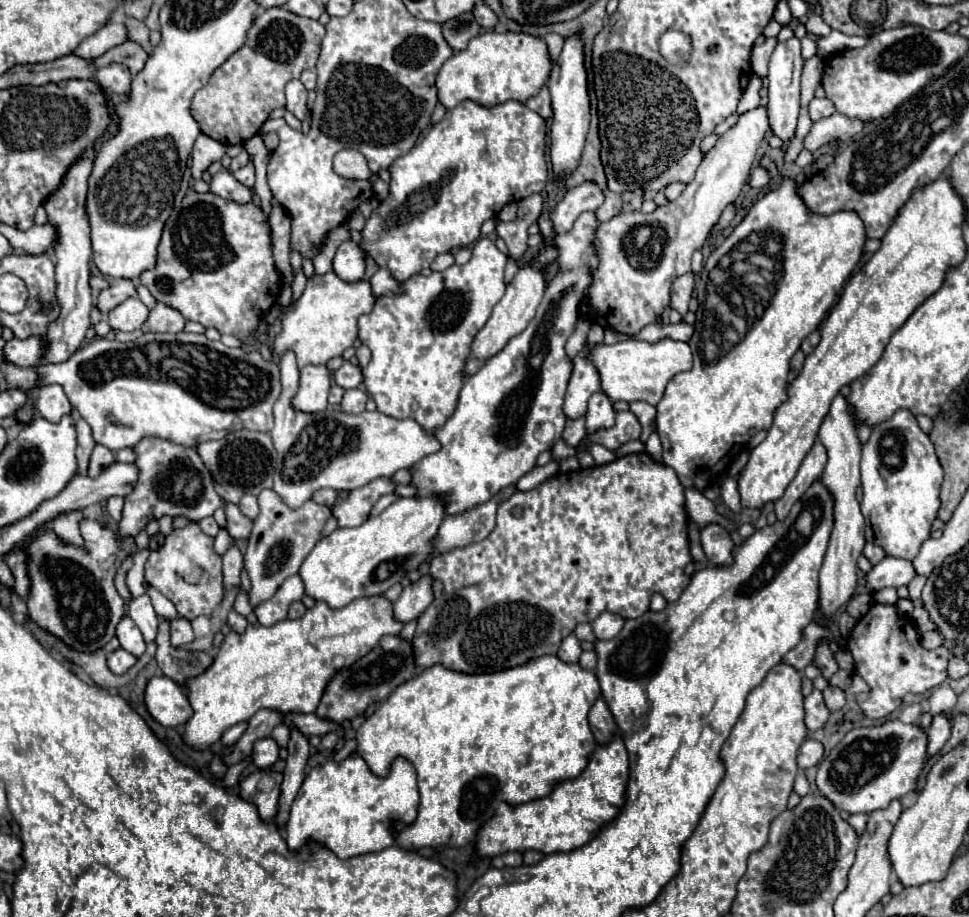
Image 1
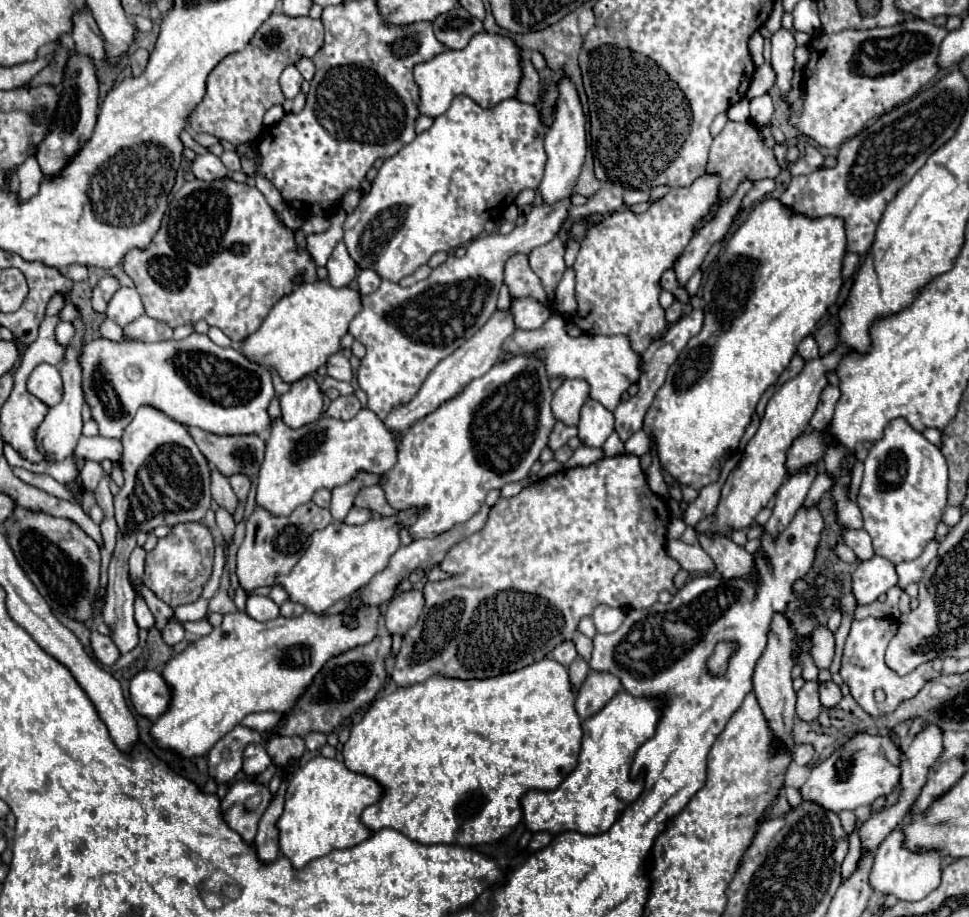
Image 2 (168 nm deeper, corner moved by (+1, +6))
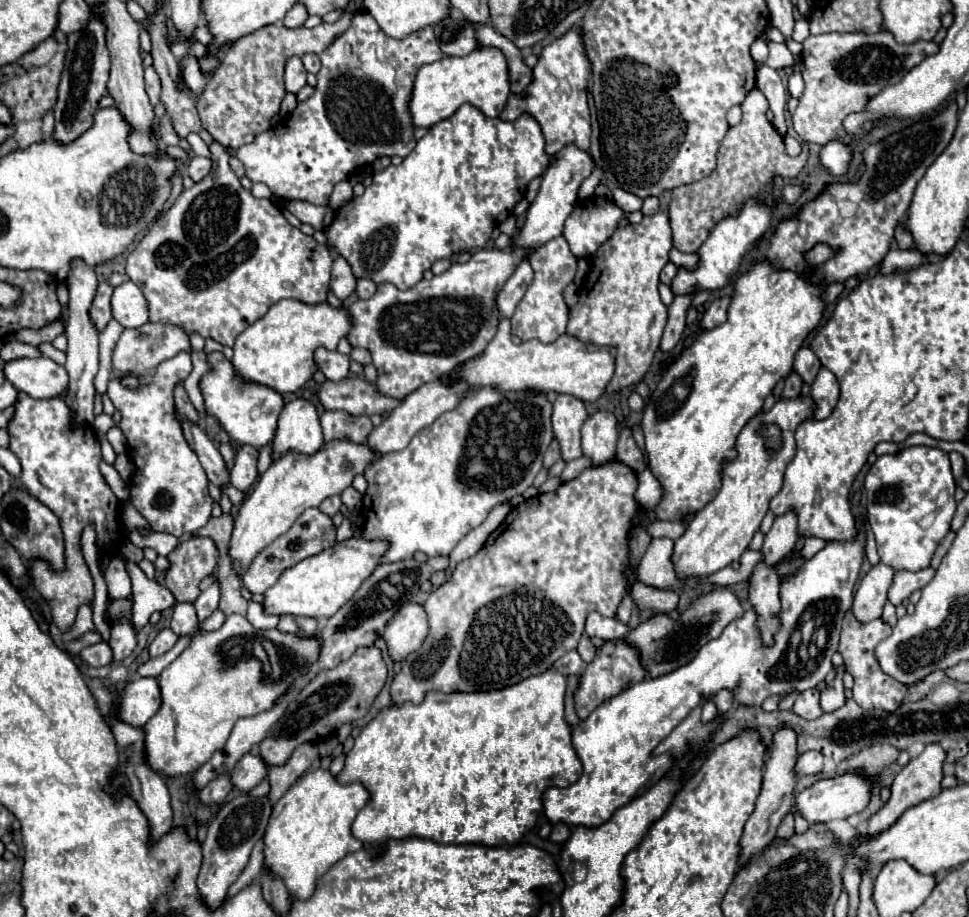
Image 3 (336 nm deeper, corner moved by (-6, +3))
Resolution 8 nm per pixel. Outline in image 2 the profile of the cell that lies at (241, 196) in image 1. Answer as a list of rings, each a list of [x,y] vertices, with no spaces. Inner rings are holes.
[[[211,153],[197,155],[197,159],[191,165],[191,171],[195,173],[197,179],[203,179],[203,181],[215,181],[215,179],[227,177],[227,169],[225,165],[221,165],[221,159]]]

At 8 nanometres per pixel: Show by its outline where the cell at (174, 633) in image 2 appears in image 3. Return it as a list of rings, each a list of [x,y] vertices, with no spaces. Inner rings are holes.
[[[164,628],[160,630],[160,634],[154,638],[154,642],[150,644],[148,652],[150,652],[150,658],[156,658],[156,656],[162,656],[164,652],[168,652],[174,644],[176,644],[178,636],[170,630],[170,628]]]

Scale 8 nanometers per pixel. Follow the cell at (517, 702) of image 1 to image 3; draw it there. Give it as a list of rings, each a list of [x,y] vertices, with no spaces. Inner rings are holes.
[[[546,670],[544,674],[530,676],[514,686],[492,690],[492,692],[428,692],[422,704],[406,702],[400,708],[390,706],[360,732],[360,736],[354,740],[352,750],[346,754],[344,768],[336,776],[340,784],[360,782],[368,792],[370,800],[368,804],[358,812],[354,824],[352,824],[352,836],[360,840],[364,846],[376,846],[384,844],[388,840],[404,840],[404,838],[428,838],[440,844],[482,844],[482,846],[512,846],[516,844],[538,820],[538,810],[542,810],[542,794],[550,786],[570,786],[580,778],[582,764],[576,756],[576,750],[572,746],[572,734],[570,726],[564,720],[564,694],[566,694],[566,678],[560,672]]]

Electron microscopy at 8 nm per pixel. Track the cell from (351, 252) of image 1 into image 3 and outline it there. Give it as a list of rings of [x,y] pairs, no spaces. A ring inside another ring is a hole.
[[[336,256],[334,258],[334,266],[332,266],[332,278],[330,278],[330,290],[334,292],[334,296],[338,300],[348,298],[356,288],[356,278],[350,270],[350,264],[342,258]]]

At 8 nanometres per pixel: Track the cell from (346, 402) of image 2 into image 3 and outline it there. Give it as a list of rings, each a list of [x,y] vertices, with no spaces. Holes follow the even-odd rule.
[[[330,410],[320,416],[324,442],[328,440],[352,440],[354,444],[364,442],[372,432],[372,420],[368,416],[352,416],[342,410]]]

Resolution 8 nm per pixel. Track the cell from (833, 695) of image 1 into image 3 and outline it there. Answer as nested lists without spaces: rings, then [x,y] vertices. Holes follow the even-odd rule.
[[[838,674],[834,678],[834,682],[830,682],[822,692],[820,692],[820,708],[824,712],[834,712],[840,706],[844,706],[846,698],[844,698],[844,684],[842,684],[842,676]]]

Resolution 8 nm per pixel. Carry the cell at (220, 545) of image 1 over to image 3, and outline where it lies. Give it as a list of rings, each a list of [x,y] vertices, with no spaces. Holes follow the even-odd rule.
[[[216,582],[208,584],[208,586],[200,592],[198,600],[194,602],[200,622],[206,620],[206,618],[208,618],[208,616],[218,608],[218,600],[220,600],[220,590],[218,590],[218,584],[216,584]]]

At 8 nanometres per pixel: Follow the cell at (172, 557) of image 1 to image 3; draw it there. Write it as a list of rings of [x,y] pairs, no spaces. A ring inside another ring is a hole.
[[[188,538],[188,542],[180,542],[178,548],[168,556],[170,570],[166,572],[166,588],[174,594],[176,602],[194,602],[200,594],[200,582],[210,576],[218,562],[216,544],[210,538]]]

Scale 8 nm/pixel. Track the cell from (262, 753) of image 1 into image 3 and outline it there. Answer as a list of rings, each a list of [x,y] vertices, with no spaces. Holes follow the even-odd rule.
[[[246,754],[244,758],[238,760],[236,768],[230,774],[230,780],[232,780],[234,788],[238,788],[242,792],[248,792],[248,790],[258,786],[266,778],[266,772],[268,772],[268,768],[260,760],[260,756]]]

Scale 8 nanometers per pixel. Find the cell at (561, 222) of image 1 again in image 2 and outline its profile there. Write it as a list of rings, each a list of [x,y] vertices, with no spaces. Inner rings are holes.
[[[571,199],[557,201],[553,205],[541,203],[541,205],[533,207],[533,211],[529,213],[529,221],[525,221],[525,225],[515,227],[509,235],[491,233],[491,235],[473,239],[467,247],[465,257],[449,255],[449,259],[443,265],[435,267],[427,279],[417,281],[411,287],[401,287],[399,283],[383,281],[375,293],[363,297],[363,309],[353,317],[351,325],[349,325],[349,333],[367,347],[367,355],[361,359],[357,379],[359,379],[359,387],[367,393],[367,401],[369,401],[367,407],[373,413],[377,413],[381,419],[385,419],[393,409],[407,405],[417,395],[417,389],[421,389],[421,385],[423,385],[425,377],[431,373],[431,369],[441,359],[451,355],[457,347],[461,347],[479,327],[485,325],[485,321],[497,309],[497,293],[503,283],[505,261],[513,253],[527,251],[529,241],[531,241],[531,249],[549,243],[559,233],[563,223],[567,221],[569,207],[571,207]]]

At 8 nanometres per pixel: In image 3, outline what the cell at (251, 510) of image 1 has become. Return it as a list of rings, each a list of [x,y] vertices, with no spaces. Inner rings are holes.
[[[250,444],[238,446],[236,464],[234,464],[232,472],[230,472],[230,482],[240,492],[246,492],[252,486],[252,482],[256,480],[256,476],[258,476],[256,460],[258,460],[258,450],[254,446],[250,446]]]

